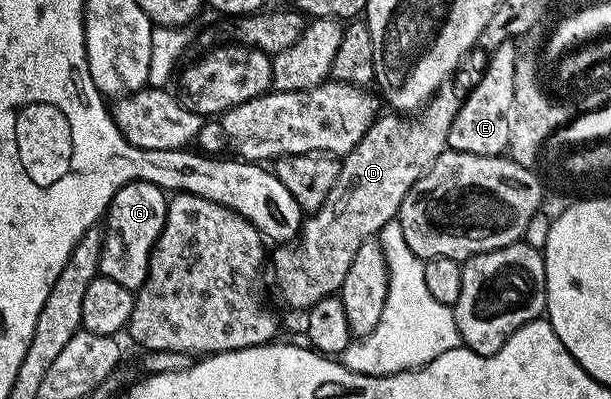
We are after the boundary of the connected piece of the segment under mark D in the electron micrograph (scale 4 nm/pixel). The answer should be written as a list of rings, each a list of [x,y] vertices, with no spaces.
[[[478,48],[468,51],[467,58],[460,63],[455,76],[435,92],[435,96],[419,110],[414,119],[404,119],[394,111],[384,112],[369,127],[369,131],[365,131],[361,140],[340,160],[337,183],[333,183],[333,191],[329,191],[325,203],[321,203],[317,212],[310,214],[304,220],[297,239],[280,244],[276,248],[279,250],[276,251],[275,258],[272,261],[270,258],[270,268],[271,265],[275,268],[275,281],[279,284],[279,297],[289,308],[306,311],[312,309],[321,299],[338,294],[340,287],[345,283],[345,274],[349,272],[349,266],[357,256],[357,250],[361,248],[361,243],[372,240],[387,223],[398,218],[401,203],[405,195],[409,195],[413,183],[417,183],[417,179],[421,179],[427,168],[442,153],[447,152],[449,127],[455,116],[459,114],[463,100],[468,97],[472,87],[479,82],[481,75],[485,75],[487,70],[487,57],[479,52]]]

